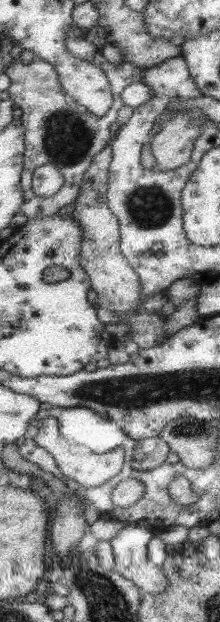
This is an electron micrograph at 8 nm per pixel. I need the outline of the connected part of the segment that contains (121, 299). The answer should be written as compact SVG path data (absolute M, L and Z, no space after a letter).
M110 145L100 152L93 161L91 168L86 172L85 180L81 189L80 197L76 201L76 208L72 213L73 216L83 225L85 229L85 236L83 237L83 246L81 249L81 262L85 266L86 271L92 280L93 290L97 293L97 303L102 309L113 311L114 317L119 321L127 321L129 323L130 331L128 334L132 335L131 341L138 345L139 349L148 349L150 347L158 346L158 342L162 340L162 336L167 333L167 318L162 314L146 313L142 310L142 283L140 283L140 276L137 269L129 262L125 253L121 248L121 221L117 214L113 212L108 205L107 195L109 190L109 179L111 165L113 164L113 150Z

